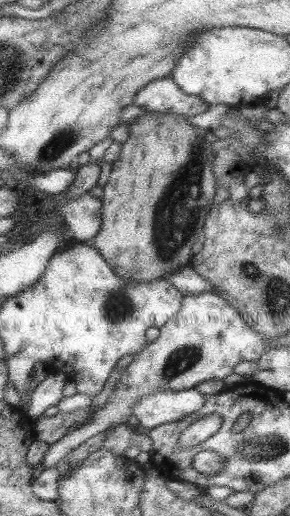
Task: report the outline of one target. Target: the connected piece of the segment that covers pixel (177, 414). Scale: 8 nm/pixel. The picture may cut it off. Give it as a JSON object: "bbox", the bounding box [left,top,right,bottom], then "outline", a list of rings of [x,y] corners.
{"bbox":[131,388,205,429],"outline":[[[196,388],[163,390],[141,396],[133,404],[131,413],[139,419],[139,425],[153,429],[195,413],[195,410],[201,409],[205,397]]]}

